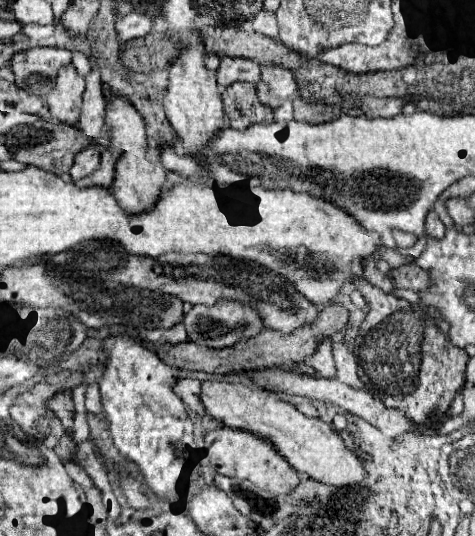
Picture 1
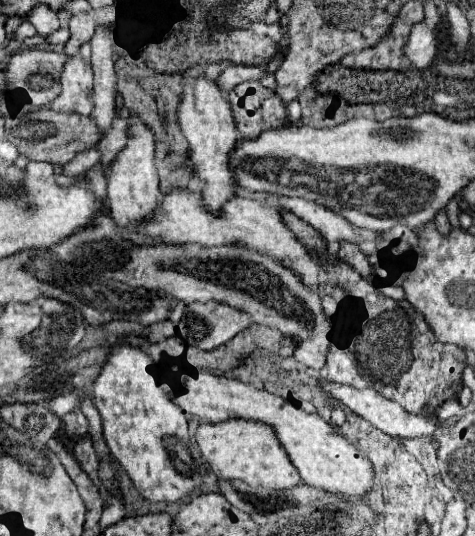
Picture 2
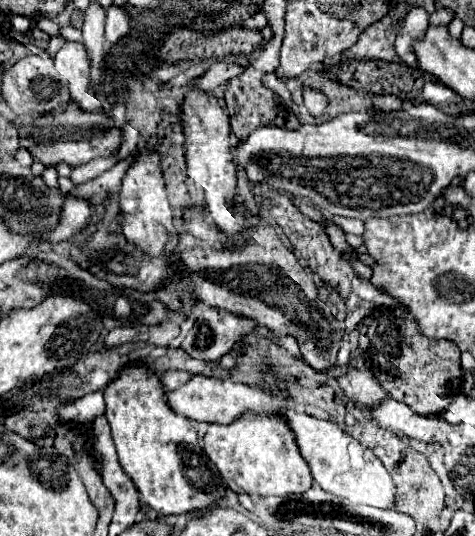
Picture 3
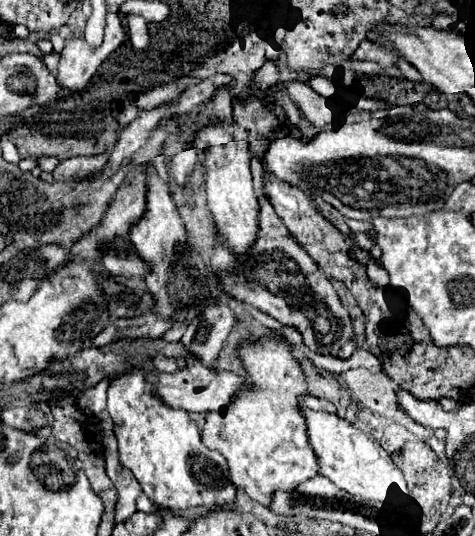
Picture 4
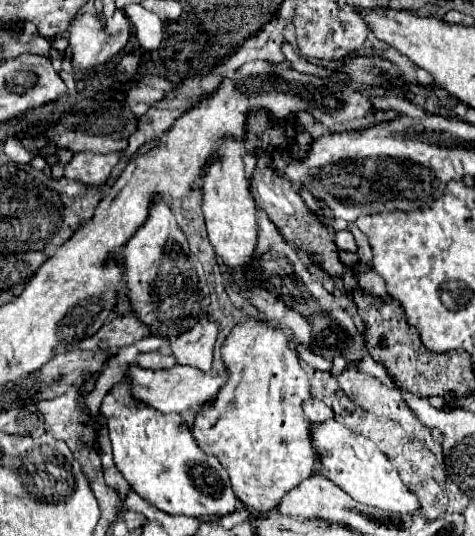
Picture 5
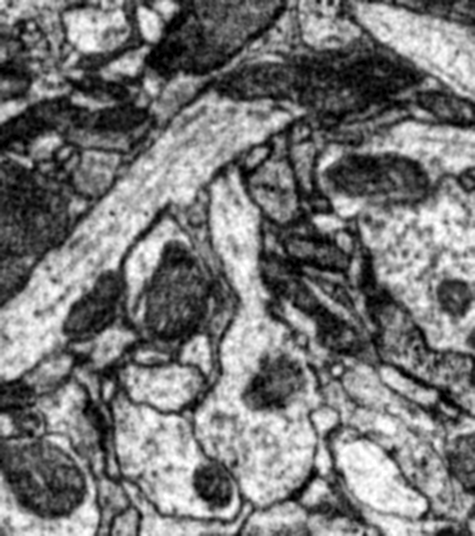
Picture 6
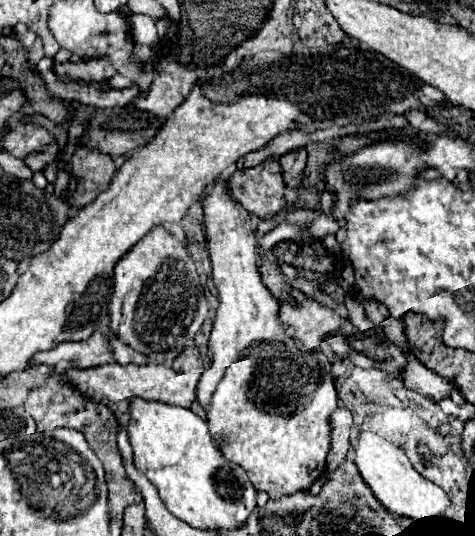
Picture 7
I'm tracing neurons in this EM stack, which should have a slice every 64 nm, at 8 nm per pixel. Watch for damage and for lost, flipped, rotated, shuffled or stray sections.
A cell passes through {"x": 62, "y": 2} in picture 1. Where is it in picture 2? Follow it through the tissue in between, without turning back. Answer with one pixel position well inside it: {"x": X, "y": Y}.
{"x": 76, "y": 6}

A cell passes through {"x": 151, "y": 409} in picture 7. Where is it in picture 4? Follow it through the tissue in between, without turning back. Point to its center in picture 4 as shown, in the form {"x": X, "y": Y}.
{"x": 162, "y": 447}

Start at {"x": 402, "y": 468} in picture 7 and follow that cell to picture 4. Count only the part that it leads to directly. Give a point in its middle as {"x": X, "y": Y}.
{"x": 354, "y": 461}

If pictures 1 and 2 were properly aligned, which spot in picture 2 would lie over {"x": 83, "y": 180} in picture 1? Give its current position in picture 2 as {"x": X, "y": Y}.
{"x": 75, "y": 177}

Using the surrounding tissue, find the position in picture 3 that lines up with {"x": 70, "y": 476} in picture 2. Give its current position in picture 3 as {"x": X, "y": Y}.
{"x": 78, "y": 482}

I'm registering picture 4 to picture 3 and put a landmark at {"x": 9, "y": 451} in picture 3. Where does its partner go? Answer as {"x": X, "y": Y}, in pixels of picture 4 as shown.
{"x": 9, "y": 443}

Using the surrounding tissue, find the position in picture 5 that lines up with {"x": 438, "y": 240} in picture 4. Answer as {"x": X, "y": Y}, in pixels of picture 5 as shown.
{"x": 430, "y": 242}

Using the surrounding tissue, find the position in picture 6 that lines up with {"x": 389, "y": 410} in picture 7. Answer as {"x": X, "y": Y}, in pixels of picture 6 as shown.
{"x": 379, "y": 414}

